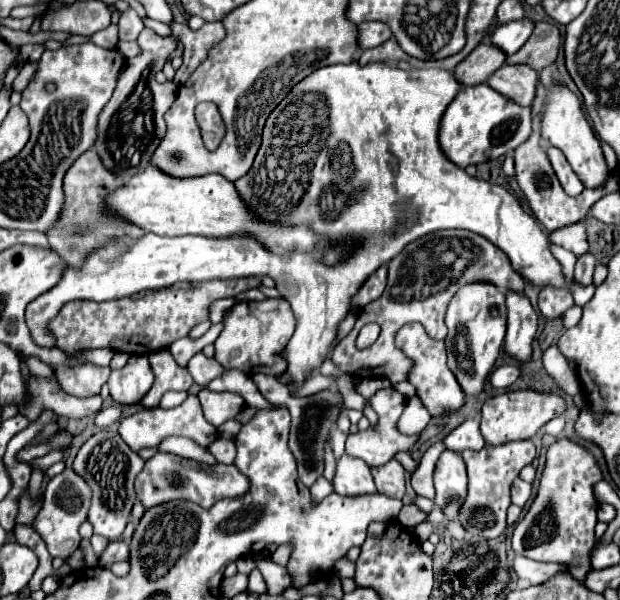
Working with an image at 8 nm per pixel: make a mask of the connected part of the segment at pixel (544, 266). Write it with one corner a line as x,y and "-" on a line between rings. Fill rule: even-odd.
351,62
351,64
333,64
333,66
327,66
327,68
319,68
317,72
309,74
307,78
303,78
299,84
295,84
291,88
291,92
279,102
279,106
269,114
267,122
265,122
265,128
263,128
263,142
259,146
259,152
255,156
255,162
251,166
251,170
235,180
235,188
239,192
239,196
243,198
243,202
247,204
247,208
257,214
259,218
267,220
267,222
273,222
277,226
301,226
305,224
307,228
311,228
319,238
325,238
327,242
339,242
339,240
345,240
345,238
353,238
355,240
355,246
351,248
351,252
339,260
335,266
329,266
323,262
325,254
327,252
321,252
321,250
309,250
309,252
303,252
303,254
291,254
291,256
279,256
279,254
273,254
271,250
267,250
259,240
251,238
251,236
227,236
227,238
205,238
205,236
179,236
179,238
161,238
161,236
155,236
155,234
145,234
141,240
131,240
131,242
111,242
107,244
105,248
93,252
87,262
81,266
81,270
75,270
75,268
67,268
63,272
63,278
57,286
53,286
49,292
41,294
39,298
35,298
27,310
25,310
25,320
27,320
27,326
29,326
29,332
31,332
31,338
37,346
43,346
43,348
55,348
55,336
51,334
49,330
49,322
59,314
59,310
67,304
67,302
73,302
73,300
93,300
93,302
107,302
107,300
117,300
117,298
125,298
125,296
133,296
133,294
139,294
143,290
159,290
159,288
167,288
167,286
173,286
177,282
203,282
203,280
227,280
227,278
261,278
261,276
271,276
275,280
275,288
277,292
289,300
291,308
293,308
293,314
295,314
295,320
297,320
297,328
295,328
295,334
291,336
289,344
285,346
285,350
281,352
281,358
287,362
287,374
291,376
291,384
289,384
289,390
295,392
299,386
303,386
319,368
321,364
329,358
329,352
333,348
333,342
337,338
337,332
339,332
339,324
347,318
349,310
351,310
351,298
361,290
361,286
365,284
365,280
383,264
387,264
393,256
397,256
409,242
429,234
429,232
435,232
435,230
445,230
445,228
461,228
461,230
471,230
475,234
481,234
485,236
487,240
491,240
499,250
503,250
509,260
511,260
511,266
517,274
521,274
527,282
531,282
533,286
539,286
539,288
545,288
545,286
553,286
553,288
567,288
575,300
577,306
585,306
593,294
595,294
596,286
595,284
589,284
589,286
583,286
575,280
565,280
563,276
563,270
561,270
561,264
555,262
553,254
549,252
549,240
547,236
543,234
543,230
539,228
539,222
529,216
521,204
517,202
515,196
511,196
503,186
497,186
497,184
489,184
485,180
479,180
479,178
473,178
469,176
463,168
459,168
457,164
453,164
441,150
439,146
439,124
441,124
441,116
443,112
447,110
447,106
451,104
451,100
457,96
461,84
457,82
455,74
451,70
437,70
437,68
431,68
431,70
411,70
411,72
405,72
401,68
393,68
389,64
381,64
381,62
373,62
373,64
367,64
367,66
359,66
357,62
-
415,226
421,228
421,232
415,232

